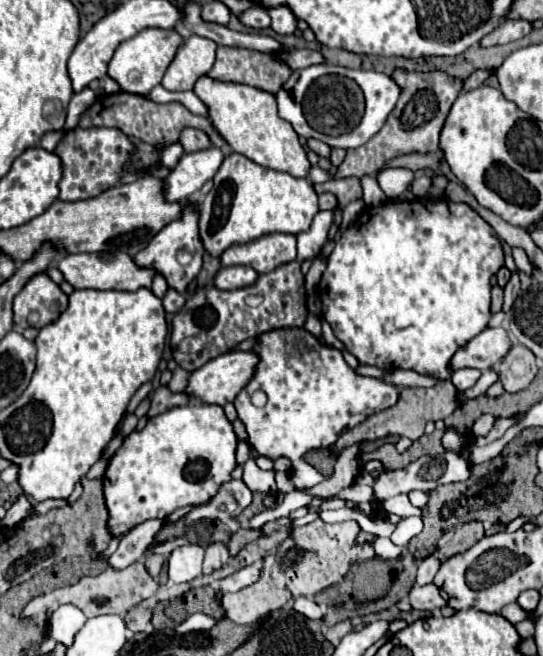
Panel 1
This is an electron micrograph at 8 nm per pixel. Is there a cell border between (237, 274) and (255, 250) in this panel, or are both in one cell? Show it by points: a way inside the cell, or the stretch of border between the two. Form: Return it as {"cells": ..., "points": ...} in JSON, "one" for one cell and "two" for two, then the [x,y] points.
{"cells":"two","points":[[223,266],[247,265],[248,267],[252,267],[252,269],[255,269],[259,274]]}

